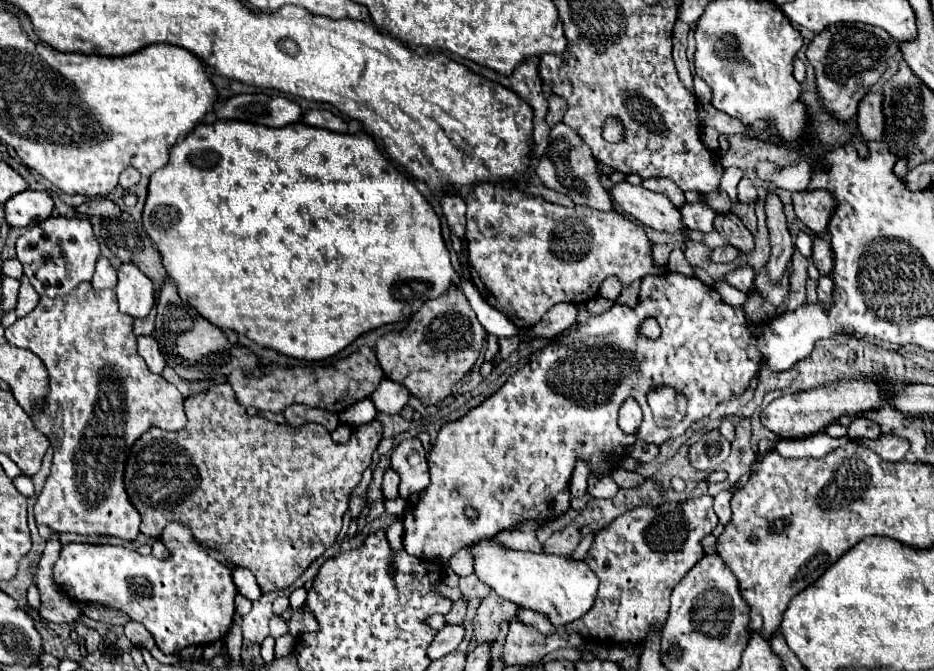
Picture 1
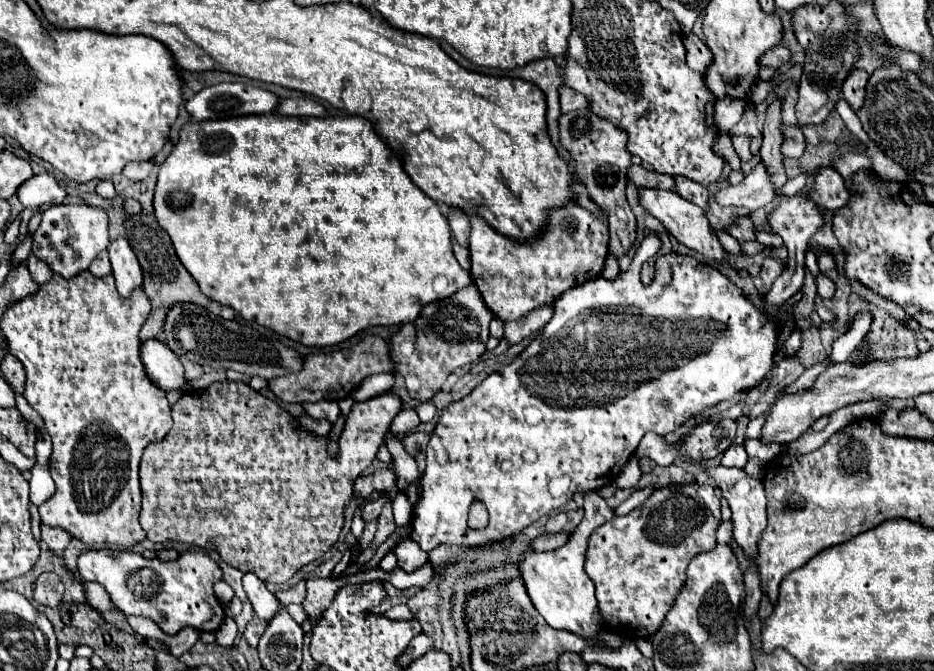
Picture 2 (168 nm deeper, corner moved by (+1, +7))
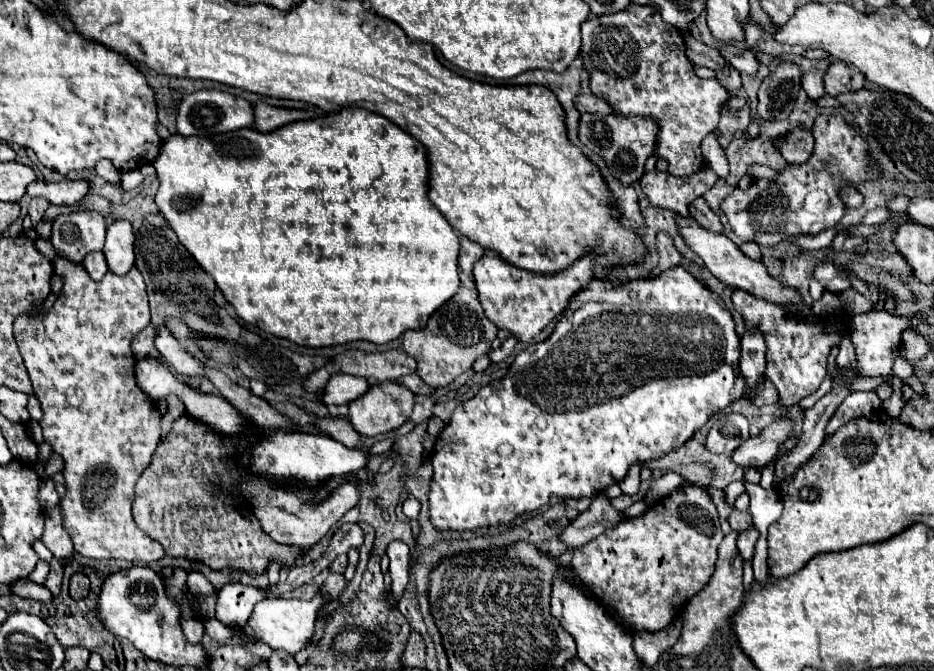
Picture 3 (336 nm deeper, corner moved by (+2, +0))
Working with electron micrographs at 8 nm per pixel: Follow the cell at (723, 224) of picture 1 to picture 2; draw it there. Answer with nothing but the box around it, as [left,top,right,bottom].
[756,231,784,247]

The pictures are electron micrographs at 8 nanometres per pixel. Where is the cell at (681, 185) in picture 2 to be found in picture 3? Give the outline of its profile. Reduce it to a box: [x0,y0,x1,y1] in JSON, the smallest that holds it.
[689,198,721,232]

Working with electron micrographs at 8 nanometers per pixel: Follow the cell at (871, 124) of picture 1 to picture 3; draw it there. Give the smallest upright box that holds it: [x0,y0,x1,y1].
[823,62,865,96]

